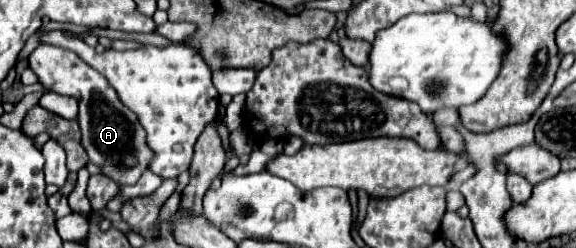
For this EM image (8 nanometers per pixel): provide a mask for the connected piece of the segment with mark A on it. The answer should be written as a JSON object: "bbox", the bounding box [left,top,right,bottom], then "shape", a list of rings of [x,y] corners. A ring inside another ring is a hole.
{"bbox":[29,45,155,185],"shape":[[[39,45],[29,57],[29,67],[47,91],[75,97],[79,101],[77,123],[81,129],[81,145],[87,151],[89,161],[101,167],[101,175],[113,179],[117,185],[135,185],[149,169],[155,153],[147,145],[147,133],[137,115],[121,103],[107,79],[93,71],[93,67],[89,67],[77,53],[53,45]]]}

